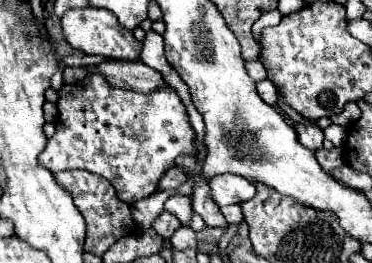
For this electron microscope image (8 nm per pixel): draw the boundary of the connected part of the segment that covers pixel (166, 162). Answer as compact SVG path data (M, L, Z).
M87 75L79 83L63 85L59 89L57 101L59 117L57 117L57 131L53 137L47 139L45 151L39 155L39 161L55 175L59 171L69 169L85 169L89 173L97 173L105 177L117 191L117 197L129 205L135 201L151 195L157 191L159 179L165 175L167 169L175 167L179 155L195 155L195 131L189 123L187 109L177 95L177 91L169 85L157 87L151 93L139 93L133 89L119 89L111 87L101 75Z

